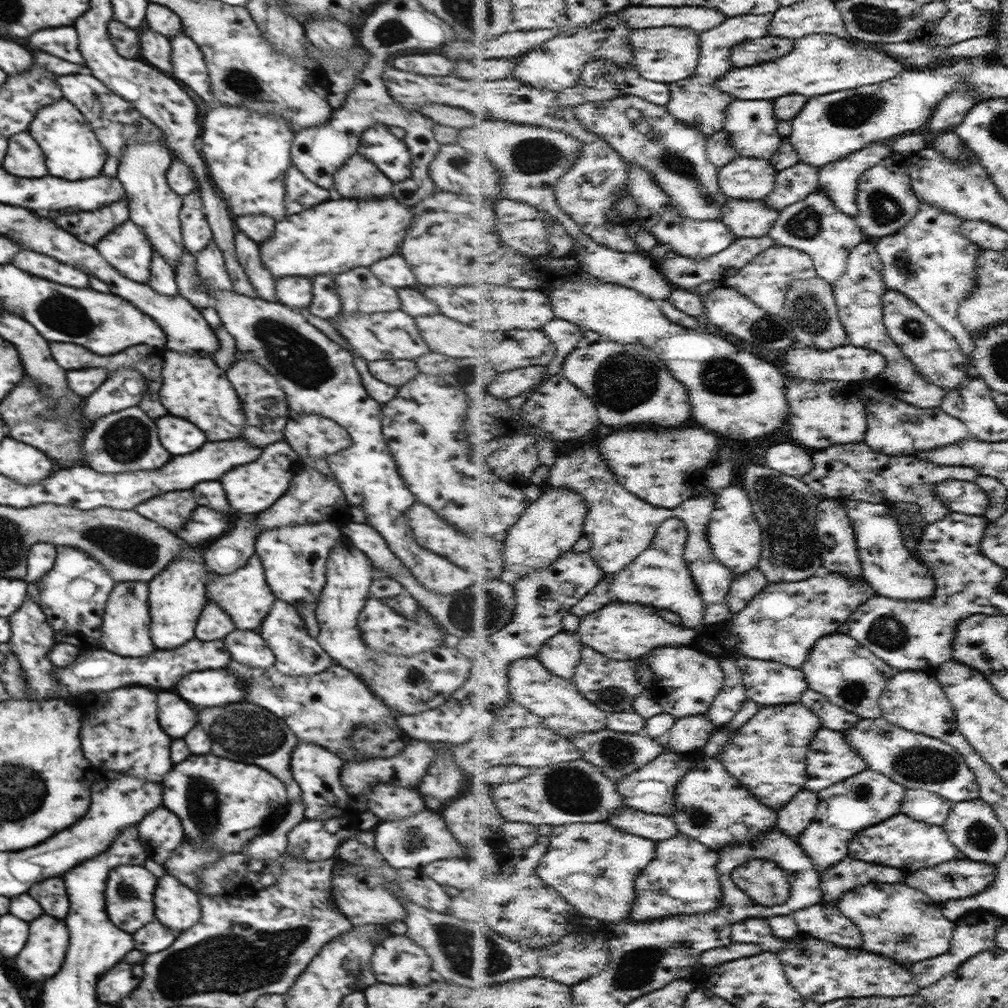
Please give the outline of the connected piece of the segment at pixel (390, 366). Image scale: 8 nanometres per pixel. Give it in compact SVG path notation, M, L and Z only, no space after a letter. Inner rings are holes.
M376 360L364 362L364 365L370 368L374 378L392 386L408 384L418 374L418 368L412 360Z

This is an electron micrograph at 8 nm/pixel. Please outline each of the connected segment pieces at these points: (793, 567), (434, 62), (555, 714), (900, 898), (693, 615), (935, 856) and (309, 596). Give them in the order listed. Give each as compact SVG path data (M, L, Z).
M748 466L746 472L746 488L753 501L754 511L762 523L765 540L763 557L759 568L762 569L770 582L802 582L824 572L825 544L822 544L821 533L818 530L820 522L821 498L804 478L780 472L778 469L766 466Z
M414 54L414 56L398 56L392 62L394 68L406 72L418 72L424 76L448 76L454 72L454 62L440 54Z
M529 656L511 664L510 690L515 701L534 714L543 716L548 726L560 734L573 738L581 732L600 732L609 728L609 713L600 708L580 690L574 680L554 674L539 658Z
M871 883L848 891L841 903L841 912L863 932L863 948L889 956L906 966L944 955L952 946L957 921L942 913L942 903L936 904L925 892L906 883Z
M674 517L660 528L652 547L645 550L629 567L616 573L611 591L613 598L626 603L640 603L653 607L669 608L685 621L685 626L699 628L706 622L705 597L694 578L693 569L685 554L690 533L685 520Z
M904 812L859 833L850 844L850 855L858 860L902 868L907 872L961 858L960 850L949 840L945 829L916 820Z
M320 521L314 524L300 524L300 526L280 526L274 530L266 530L258 536L256 540L256 554L262 560L264 574L276 599L280 598L284 602L294 605L317 604L320 591L326 584L326 561L329 558L329 552L337 543L341 536L340 524L331 523L330 521Z

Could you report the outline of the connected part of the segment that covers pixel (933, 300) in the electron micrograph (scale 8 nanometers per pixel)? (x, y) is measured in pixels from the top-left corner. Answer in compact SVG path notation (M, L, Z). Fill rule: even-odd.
M920 202L917 218L898 234L882 237L877 249L885 264L885 281L889 288L913 297L939 325L953 333L974 368L972 356L976 344L973 344L972 333L961 323L960 304L977 288L980 268L977 260L982 248L961 232L964 222L961 216L945 212L939 205Z

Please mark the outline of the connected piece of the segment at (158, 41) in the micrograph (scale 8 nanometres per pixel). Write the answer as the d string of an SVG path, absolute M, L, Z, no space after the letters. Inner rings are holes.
M152 29L140 32L141 56L150 65L162 72L171 71L171 43L163 34Z

